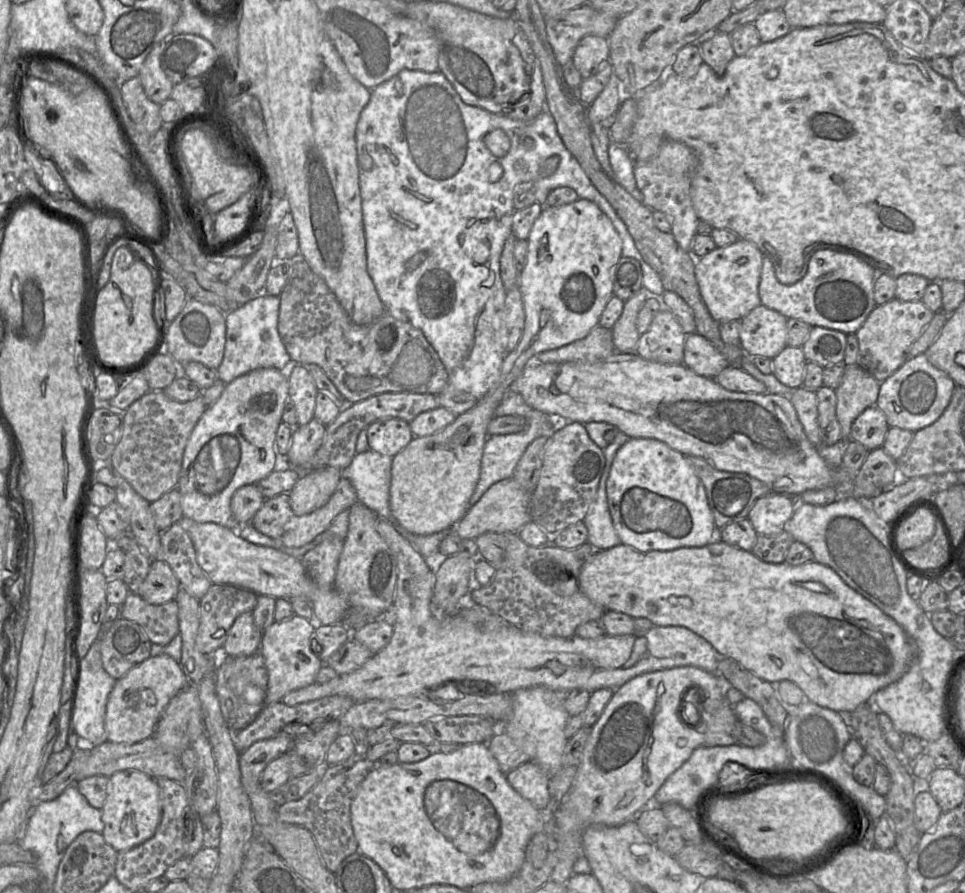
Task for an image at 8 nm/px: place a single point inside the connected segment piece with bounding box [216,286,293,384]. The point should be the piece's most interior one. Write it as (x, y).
(253, 341)

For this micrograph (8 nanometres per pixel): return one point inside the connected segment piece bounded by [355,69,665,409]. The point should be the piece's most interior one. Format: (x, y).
(437, 205)

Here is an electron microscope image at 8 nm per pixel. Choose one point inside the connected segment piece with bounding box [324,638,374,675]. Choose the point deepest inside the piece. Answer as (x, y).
(352, 654)

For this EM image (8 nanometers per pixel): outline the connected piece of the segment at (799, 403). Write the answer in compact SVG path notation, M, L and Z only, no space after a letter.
M801 386L791 392L789 399L797 412L806 437L817 447L821 443L821 434L818 426L816 391Z

